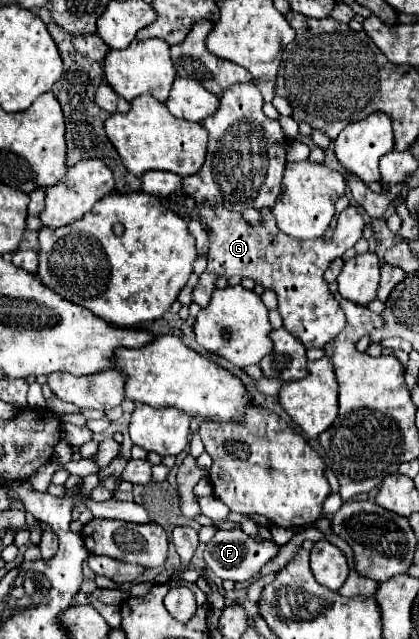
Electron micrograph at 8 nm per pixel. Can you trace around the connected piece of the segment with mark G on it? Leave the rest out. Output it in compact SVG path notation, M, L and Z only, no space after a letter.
M197 205L197 211L199 221L209 229L209 255L207 255L209 263L193 291L193 303L205 307L211 299L211 293L215 291L215 281L219 277L231 275L249 277L255 283L263 285L265 289L275 291L283 327L289 333L293 333L305 345L305 349L311 347L323 349L323 345L329 343L333 335L339 335L339 331L345 327L347 321L339 303L333 299L323 279L323 273L337 257L341 257L347 249L351 249L361 237L365 219L355 205L349 205L339 215L331 241L289 239L289 235L281 235L281 231L277 231L271 211L261 211L263 223L259 227L251 227L249 223L243 221L241 215L231 213L225 207Z

